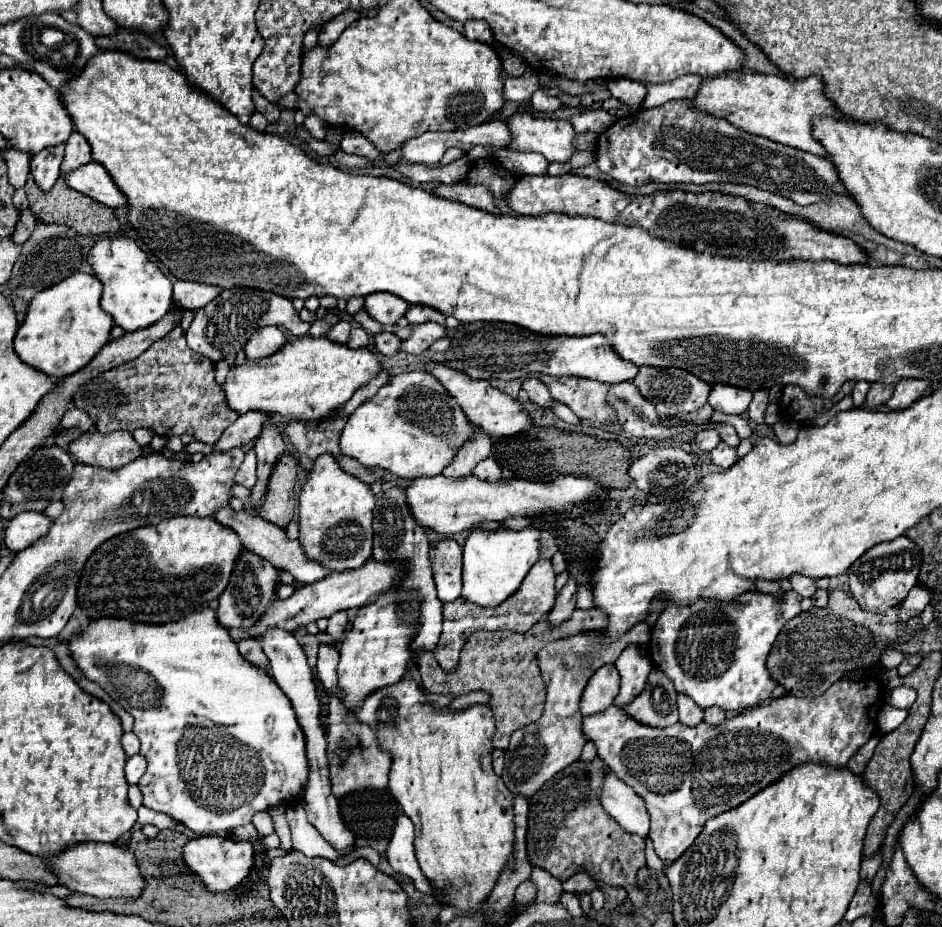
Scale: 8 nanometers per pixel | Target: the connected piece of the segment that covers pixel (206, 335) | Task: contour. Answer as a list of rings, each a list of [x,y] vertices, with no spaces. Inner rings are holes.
[[[225,289],[213,303],[205,305],[195,313],[195,319],[187,331],[187,343],[193,351],[209,357],[213,363],[225,359],[229,353],[237,353],[249,335],[257,331],[259,327],[267,325],[277,325],[285,327],[291,331],[291,335],[307,335],[309,333],[309,323],[303,323],[299,315],[295,313],[293,305],[289,299],[281,295],[271,295],[265,291],[251,291],[251,289]]]

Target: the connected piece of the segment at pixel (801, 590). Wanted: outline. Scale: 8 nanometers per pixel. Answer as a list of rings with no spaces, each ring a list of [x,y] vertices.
[[[793,575],[793,579],[789,579],[793,589],[801,595],[801,597],[813,597],[817,593],[817,585],[813,579],[809,577],[801,577],[801,575]]]

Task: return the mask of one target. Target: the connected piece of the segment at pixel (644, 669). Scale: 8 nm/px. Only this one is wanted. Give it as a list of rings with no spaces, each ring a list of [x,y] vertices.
[[[633,645],[621,653],[621,657],[615,661],[615,667],[621,675],[621,691],[615,697],[615,705],[625,707],[643,691],[653,663],[637,651],[637,645]]]

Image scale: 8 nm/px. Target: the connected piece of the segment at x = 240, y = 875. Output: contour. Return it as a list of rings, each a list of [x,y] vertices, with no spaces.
[[[203,835],[197,839],[191,839],[183,849],[183,859],[189,865],[193,873],[201,877],[201,881],[207,883],[211,891],[225,891],[241,885],[251,875],[251,869],[255,865],[253,859],[253,843],[251,841],[233,841],[229,837],[217,837],[217,835]]]

